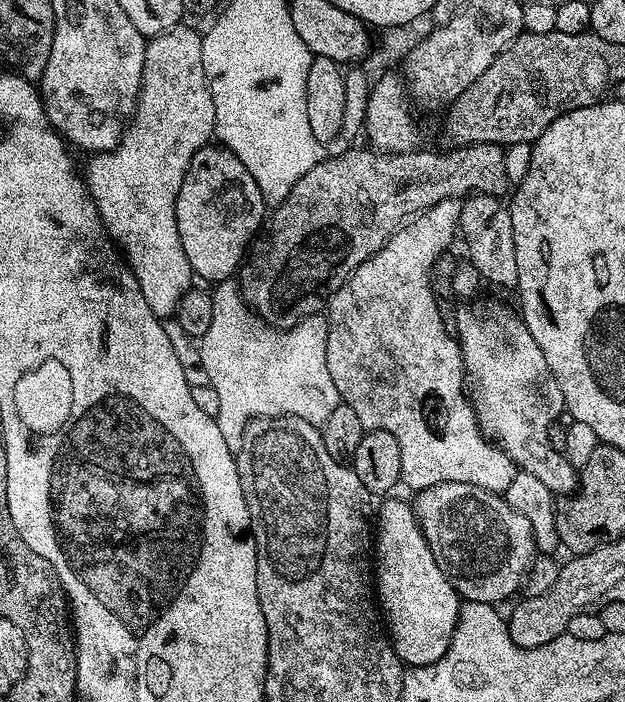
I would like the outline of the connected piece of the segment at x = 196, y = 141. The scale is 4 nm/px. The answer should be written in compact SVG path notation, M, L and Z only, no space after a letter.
M184 27L171 28L147 41L136 114L127 125L120 145L112 152L93 155L86 171L88 192L104 228L138 278L138 286L142 286L142 294L150 310L161 318L171 317L175 313L178 302L194 284L192 267L186 258L186 250L182 250L182 238L178 238L176 199L194 154L213 139L216 130L214 98L208 89L208 79L202 66L201 33Z

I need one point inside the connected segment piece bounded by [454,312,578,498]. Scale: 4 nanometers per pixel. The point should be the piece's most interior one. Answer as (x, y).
(516, 399)

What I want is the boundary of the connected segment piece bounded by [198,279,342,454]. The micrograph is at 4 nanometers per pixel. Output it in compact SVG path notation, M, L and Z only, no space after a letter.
M235 279L219 281L211 289L214 318L210 321L210 330L199 337L200 364L212 383L212 392L216 395L214 415L226 446L235 454L240 451L244 431L252 420L262 420L273 416L297 416L311 424L322 426L330 413L342 402L330 378L330 366L326 366L326 338L328 322L323 315L308 316L292 328L283 330L264 323L244 302Z

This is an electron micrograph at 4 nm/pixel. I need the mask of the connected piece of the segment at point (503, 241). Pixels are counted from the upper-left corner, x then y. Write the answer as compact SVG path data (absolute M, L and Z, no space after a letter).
M473 194L460 205L459 235L464 236L464 244L468 247L467 259L471 260L476 272L485 285L493 284L496 288L515 289L518 282L518 262L514 258L514 230L510 222L508 204L498 196L482 196Z

